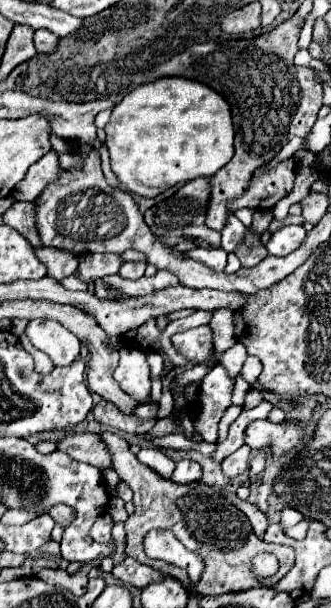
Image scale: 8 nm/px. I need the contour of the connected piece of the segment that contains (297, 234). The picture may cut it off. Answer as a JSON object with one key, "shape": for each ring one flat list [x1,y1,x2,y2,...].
{"shape":[[285,225,283,229,279,229,277,233,271,235,269,243,265,245,269,255,275,257,285,257,289,253,293,253,295,249,301,247,301,243,305,241,307,231,303,225]]}

